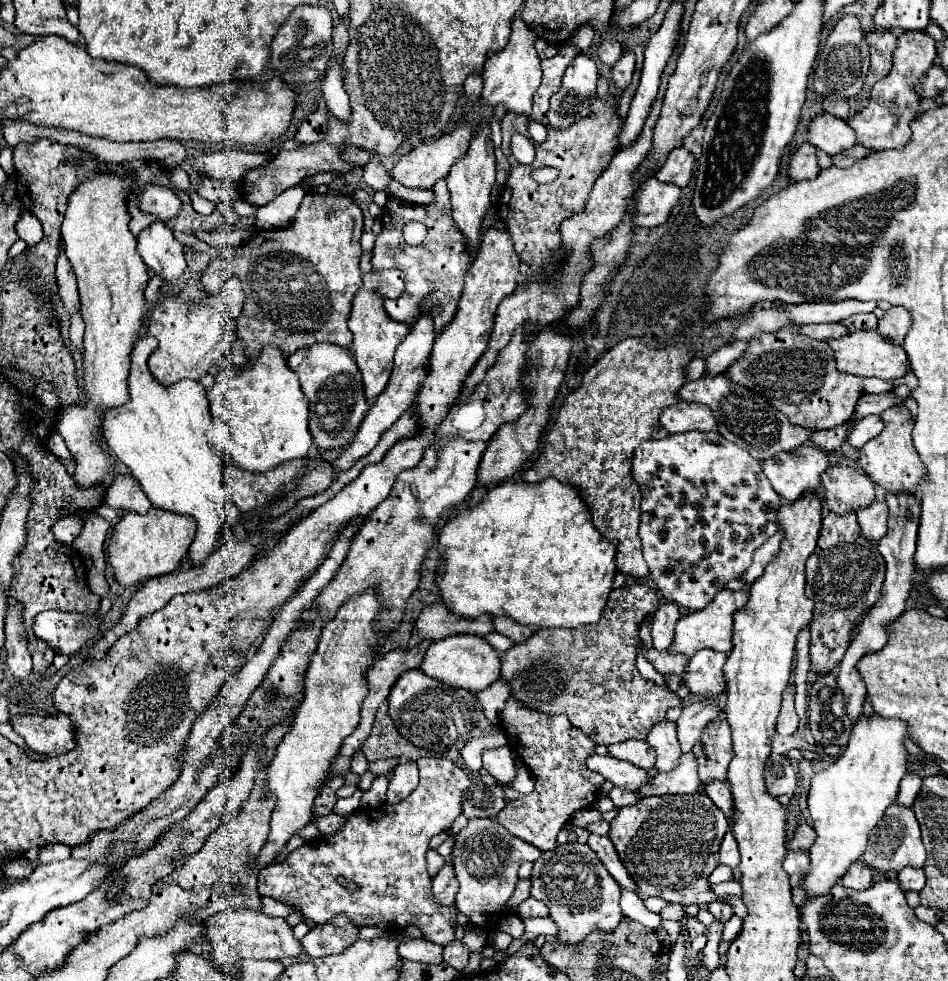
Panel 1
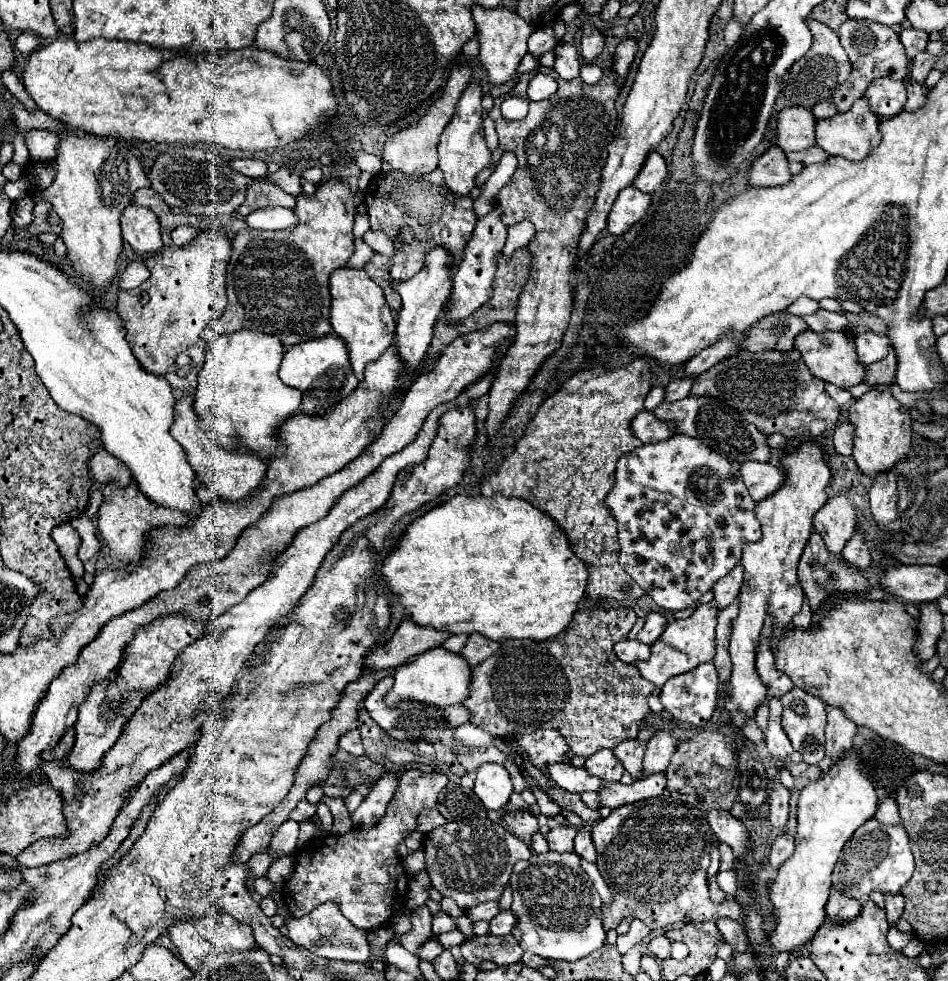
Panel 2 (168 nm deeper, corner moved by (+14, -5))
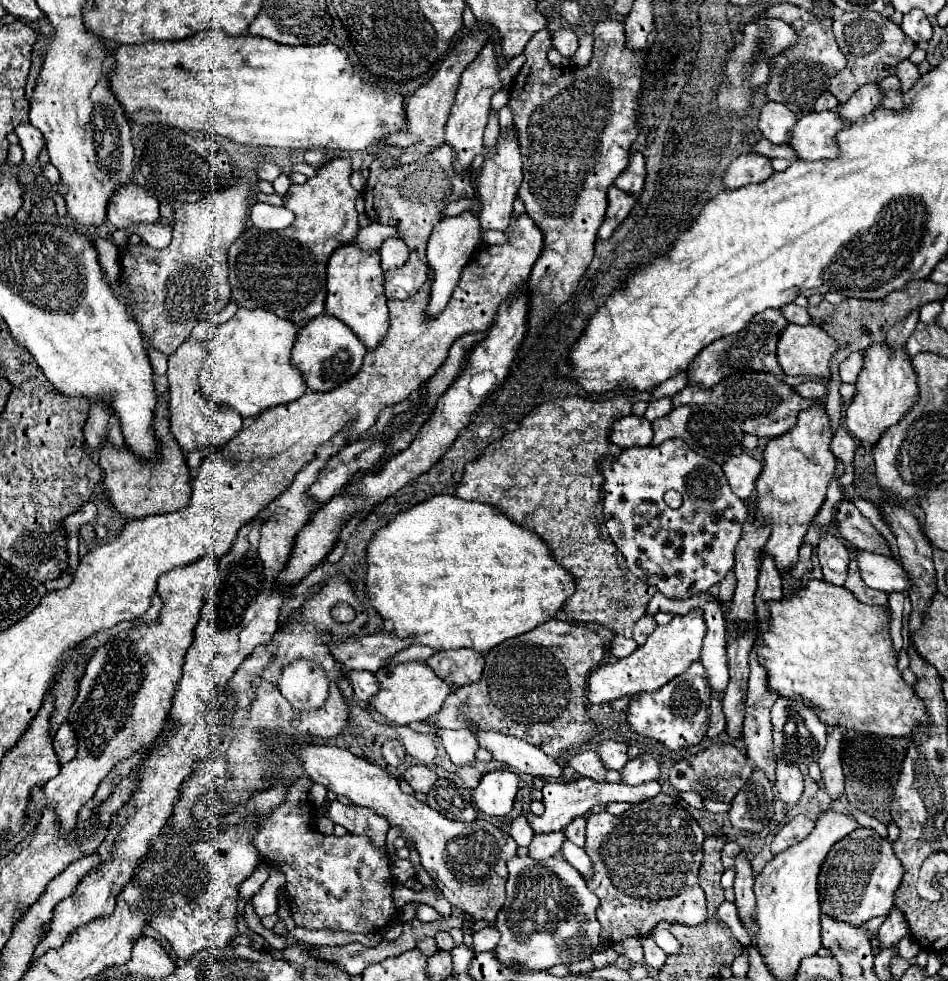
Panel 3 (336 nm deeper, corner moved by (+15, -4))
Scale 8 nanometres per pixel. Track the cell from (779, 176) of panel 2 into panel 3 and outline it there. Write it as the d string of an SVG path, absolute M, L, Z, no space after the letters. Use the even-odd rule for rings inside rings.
M744 154L744 156L738 156L726 168L726 172L722 176L722 182L724 182L724 188L736 190L740 186L764 182L772 172L774 170L772 170L770 160L766 156L760 156L760 154Z

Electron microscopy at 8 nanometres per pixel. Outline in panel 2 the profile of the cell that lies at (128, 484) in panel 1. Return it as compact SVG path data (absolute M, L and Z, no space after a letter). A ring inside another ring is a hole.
M99 449L95 457L91 457L89 467L95 481L99 481L101 485L117 483L117 487L127 487L131 483L131 473L125 469L125 465L103 449Z

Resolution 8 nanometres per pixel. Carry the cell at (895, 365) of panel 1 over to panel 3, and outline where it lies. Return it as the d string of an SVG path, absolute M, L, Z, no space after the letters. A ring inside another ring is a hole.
M788 324L776 344L776 358L788 376L818 376L830 378L828 362L838 344L822 328L808 324Z

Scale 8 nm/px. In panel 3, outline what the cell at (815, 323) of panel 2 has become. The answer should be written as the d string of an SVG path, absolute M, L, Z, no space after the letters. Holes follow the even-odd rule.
M786 304L780 310L784 312L784 318L788 318L788 322L792 322L792 324L810 324L812 322L806 308L800 308L796 304Z

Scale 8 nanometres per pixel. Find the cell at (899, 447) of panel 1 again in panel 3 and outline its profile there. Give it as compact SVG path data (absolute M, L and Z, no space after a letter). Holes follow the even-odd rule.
M870 344L864 350L864 366L856 380L856 396L846 408L848 432L864 444L874 444L886 428L896 424L918 398L916 370L904 348L888 348L888 344Z

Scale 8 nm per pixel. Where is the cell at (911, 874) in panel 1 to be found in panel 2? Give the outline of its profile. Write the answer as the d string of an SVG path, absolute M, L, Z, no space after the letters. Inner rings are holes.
M885 893L885 911L887 911L887 919L891 925L895 925L895 921L901 917L905 905L905 897L901 897L901 893Z

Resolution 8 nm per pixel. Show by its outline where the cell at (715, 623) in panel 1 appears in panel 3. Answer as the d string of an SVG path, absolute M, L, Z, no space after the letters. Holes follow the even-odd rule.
M692 610L686 616L674 616L666 626L658 626L648 636L648 642L644 646L636 648L636 652L632 652L630 656L620 658L616 662L602 664L598 670L594 670L588 680L586 698L592 704L606 704L606 702L618 700L622 696L632 696L638 692L652 692L652 690L668 684L672 678L676 678L680 672L684 672L688 668L688 664L692 664L700 658L704 634L706 634L706 624L704 624L700 610Z

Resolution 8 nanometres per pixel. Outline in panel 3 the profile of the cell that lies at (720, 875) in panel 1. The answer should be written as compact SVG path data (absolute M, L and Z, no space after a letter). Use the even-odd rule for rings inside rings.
M676 791L676 794L680 796L685 802L687 802L691 807L698 809L702 813L707 813L708 811L705 809L703 805L703 800L701 796L693 791L690 792L680 792Z

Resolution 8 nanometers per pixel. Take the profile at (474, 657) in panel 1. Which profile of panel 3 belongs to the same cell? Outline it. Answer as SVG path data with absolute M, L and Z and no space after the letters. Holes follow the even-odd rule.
M406 662L398 666L384 666L376 674L380 690L378 694L368 702L368 708L372 712L378 712L386 724L390 726L408 726L418 720L426 720L428 716L436 714L450 694L450 684L440 680L432 668L424 662Z

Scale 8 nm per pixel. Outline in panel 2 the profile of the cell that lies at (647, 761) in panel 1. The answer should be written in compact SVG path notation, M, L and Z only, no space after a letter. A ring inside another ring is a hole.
M599 749L597 753L593 753L587 761L585 761L585 769L591 775L597 775L605 781L619 781L621 775L625 773L625 769L621 769L621 761L617 761L613 757L611 749Z

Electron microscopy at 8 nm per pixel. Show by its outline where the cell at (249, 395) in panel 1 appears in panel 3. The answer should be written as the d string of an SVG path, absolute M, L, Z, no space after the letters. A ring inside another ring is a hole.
M238 308L236 314L216 326L208 340L208 358L200 370L204 394L218 406L230 406L244 418L254 418L262 410L298 400L306 392L304 378L290 364L296 340L296 324L268 310Z

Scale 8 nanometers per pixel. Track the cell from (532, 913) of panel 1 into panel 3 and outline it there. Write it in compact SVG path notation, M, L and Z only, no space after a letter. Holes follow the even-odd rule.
M482 928L474 932L472 938L474 938L474 952L494 952L500 936L496 928Z

